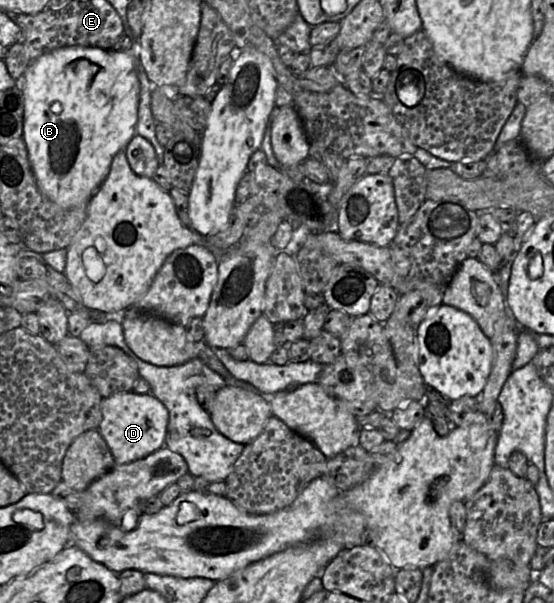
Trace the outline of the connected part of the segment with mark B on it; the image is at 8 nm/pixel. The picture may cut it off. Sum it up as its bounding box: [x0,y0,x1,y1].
[23,46,140,208]

